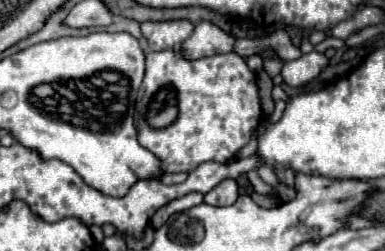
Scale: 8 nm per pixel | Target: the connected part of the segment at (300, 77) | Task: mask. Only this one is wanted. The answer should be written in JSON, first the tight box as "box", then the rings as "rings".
{"box":[282,50,328,86],"rings":[[[314,50],[310,54],[304,54],[298,60],[284,62],[282,78],[290,86],[302,86],[302,84],[310,82],[312,78],[316,78],[320,74],[320,70],[326,68],[326,66],[328,66],[328,58]]]}

